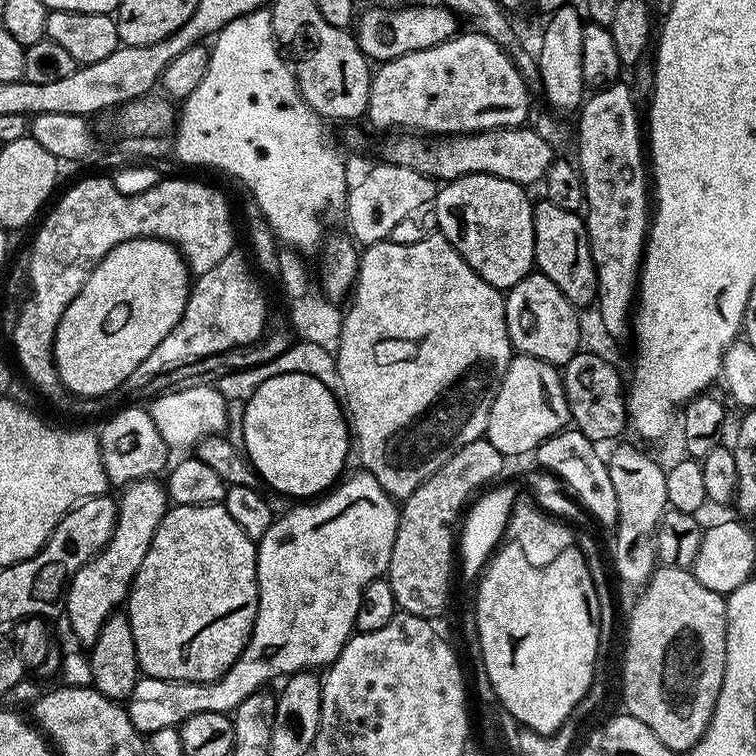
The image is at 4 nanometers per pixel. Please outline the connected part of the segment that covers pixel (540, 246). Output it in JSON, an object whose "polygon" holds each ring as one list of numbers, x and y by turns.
{"polygon":[[547,198,541,199,533,207,530,215,534,218,534,254,535,267,574,306,591,305,596,298,596,271,588,245,588,229,584,227,584,217,580,212,562,210,562,206,554,206]]}

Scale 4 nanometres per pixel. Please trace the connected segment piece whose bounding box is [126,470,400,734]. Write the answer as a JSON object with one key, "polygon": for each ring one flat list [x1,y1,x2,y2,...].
{"polygon":[[357,472,357,476,352,476,349,480,341,479,327,494,311,502,297,503,300,504,297,508,290,509,285,516,277,515,273,519,270,530,262,534,256,546,256,621,242,654,234,662,234,666,230,666,227,674,205,684,141,675,126,701,128,717,137,730,147,734,162,730,162,726,174,728,194,714,231,714,236,711,242,698,271,685,268,683,275,676,324,670,336,661,338,654,354,634,358,606,362,606,362,590,366,590,370,582,381,579,387,573,400,521,397,501,388,496,382,486,378,486,369,472]]}

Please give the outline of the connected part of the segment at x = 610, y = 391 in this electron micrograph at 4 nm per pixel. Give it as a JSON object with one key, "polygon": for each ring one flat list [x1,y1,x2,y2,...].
{"polygon":[[581,350,562,366,564,393,568,403,571,423,579,432,586,434,594,442,615,441,630,424,628,401,626,399,626,380,604,356,596,352]]}

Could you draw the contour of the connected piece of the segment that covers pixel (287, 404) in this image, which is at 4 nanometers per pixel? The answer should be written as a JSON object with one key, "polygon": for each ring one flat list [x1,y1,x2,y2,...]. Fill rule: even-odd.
{"polygon":[[299,372,298,374,278,374,266,378,266,382,262,382,262,386,258,386,258,390,254,390,254,394,243,405,244,408,244,444,243,451,246,453,246,459,255,469,257,477,261,481,264,480,276,492,281,492,284,496,300,496,296,498,316,498,321,494,327,493,341,479,340,471,344,468,344,463,348,460,348,452,350,456,350,429,346,419,345,409,342,407,341,401,338,399,337,393,333,389,322,386,322,382,318,382,318,378,310,378,310,374]]}

